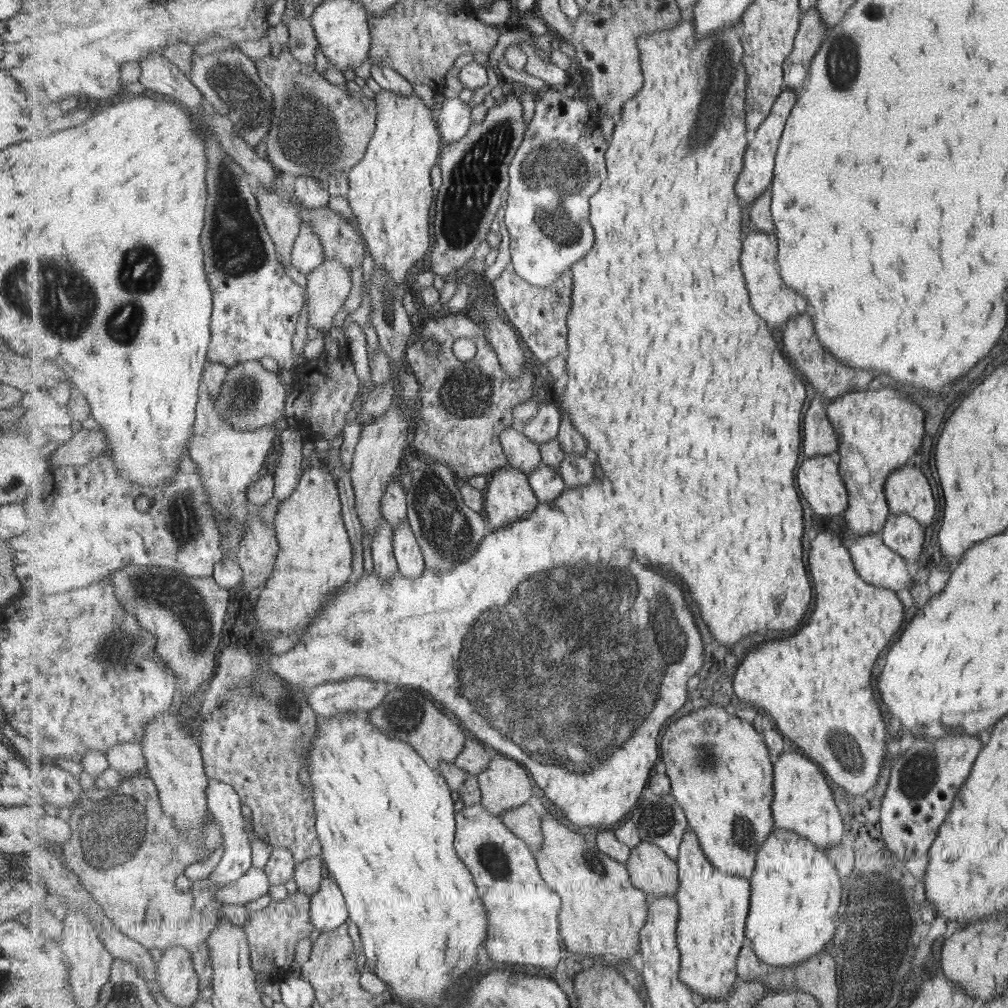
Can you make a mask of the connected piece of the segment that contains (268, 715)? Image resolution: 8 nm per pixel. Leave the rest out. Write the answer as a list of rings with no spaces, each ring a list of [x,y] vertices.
[[[232,640],[229,646],[222,650],[221,656],[218,657],[217,676],[210,680],[200,708],[200,717],[202,718],[200,738],[202,740],[201,748],[204,756],[205,772],[211,779],[215,778],[230,784],[239,793],[241,804],[250,808],[257,838],[265,839],[265,842],[272,844],[275,849],[283,847],[293,850],[297,863],[322,854],[322,844],[316,829],[317,809],[315,808],[315,799],[313,799],[313,786],[301,784],[301,770],[307,765],[307,752],[309,752],[311,742],[315,738],[315,730],[317,730],[317,714],[313,708],[310,708],[309,701],[306,700],[307,694],[308,692],[303,690],[291,690],[287,684],[283,684],[281,678],[277,678],[273,672],[267,670],[267,666],[263,666],[262,660],[257,660],[251,652],[248,652],[245,645],[239,646],[236,641]]]

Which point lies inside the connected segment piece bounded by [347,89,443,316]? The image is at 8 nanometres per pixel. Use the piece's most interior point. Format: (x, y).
(391, 195)

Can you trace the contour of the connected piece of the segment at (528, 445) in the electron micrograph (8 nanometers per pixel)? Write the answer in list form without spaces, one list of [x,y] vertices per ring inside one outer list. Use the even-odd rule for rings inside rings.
[[[512,427],[500,437],[500,444],[509,461],[508,466],[521,468],[527,475],[541,466],[541,444],[531,441],[523,431]]]

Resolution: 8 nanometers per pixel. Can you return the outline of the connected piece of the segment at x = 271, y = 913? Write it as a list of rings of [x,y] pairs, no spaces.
[[[297,890],[293,895],[282,901],[272,901],[270,906],[259,911],[248,914],[248,931],[250,942],[250,956],[252,958],[252,969],[256,971],[256,982],[261,990],[285,975],[289,966],[295,960],[295,946],[299,940],[311,936],[315,930],[311,923],[311,896]]]

